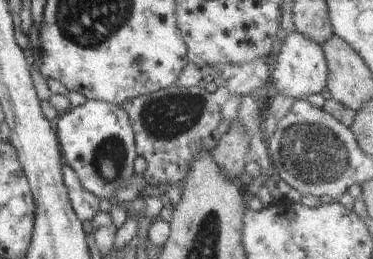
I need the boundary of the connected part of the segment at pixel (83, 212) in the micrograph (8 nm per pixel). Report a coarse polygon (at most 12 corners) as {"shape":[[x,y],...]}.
{"shape":[[62,165],[70,205],[85,227],[99,211],[98,197],[80,185],[70,165]]}

